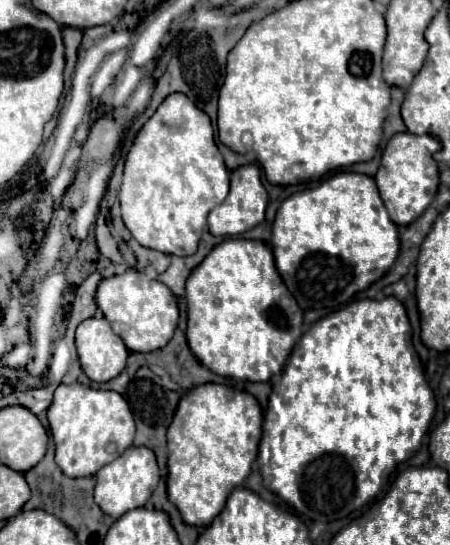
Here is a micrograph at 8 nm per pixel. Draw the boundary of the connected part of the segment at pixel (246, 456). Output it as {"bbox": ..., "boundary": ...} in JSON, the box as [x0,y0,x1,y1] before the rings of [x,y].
{"bbox":[166,383,263,527],"boundary":[[[205,383],[205,385],[189,389],[187,395],[183,395],[175,411],[175,419],[171,421],[171,427],[167,429],[169,479],[166,480],[166,485],[169,501],[177,505],[187,525],[197,525],[197,527],[209,525],[211,519],[215,519],[215,515],[223,511],[227,495],[235,487],[243,485],[257,457],[261,423],[263,423],[261,407],[257,399],[247,391],[239,391],[221,383]]]}

